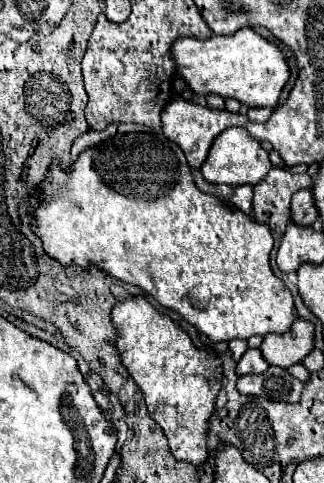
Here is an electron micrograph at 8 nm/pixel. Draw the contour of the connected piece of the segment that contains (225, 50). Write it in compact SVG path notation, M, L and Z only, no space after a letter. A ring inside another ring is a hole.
M250 27L234 35L214 35L206 41L182 37L172 45L172 59L176 63L176 73L196 95L206 97L216 93L220 97L232 97L248 107L276 107L290 75L282 51Z

